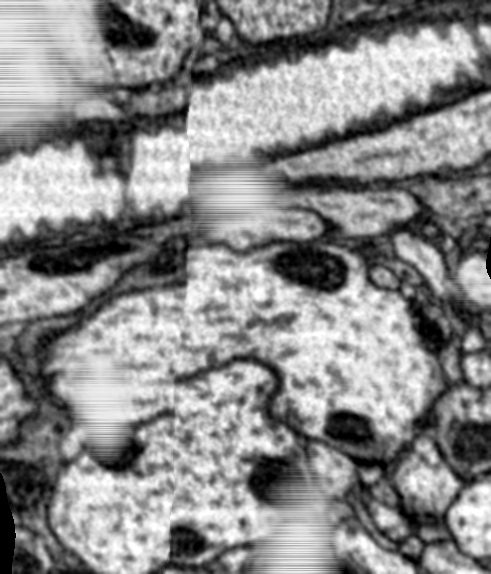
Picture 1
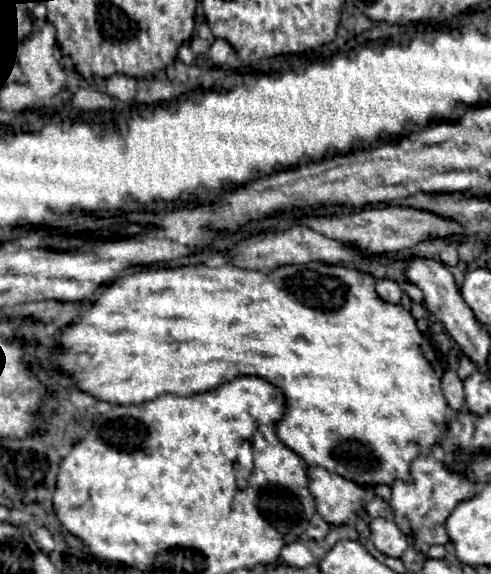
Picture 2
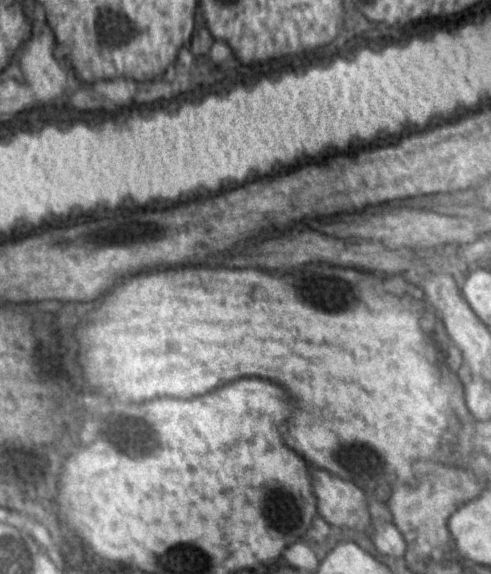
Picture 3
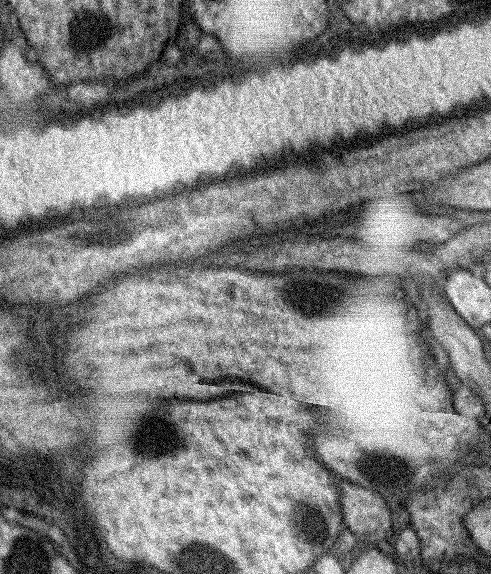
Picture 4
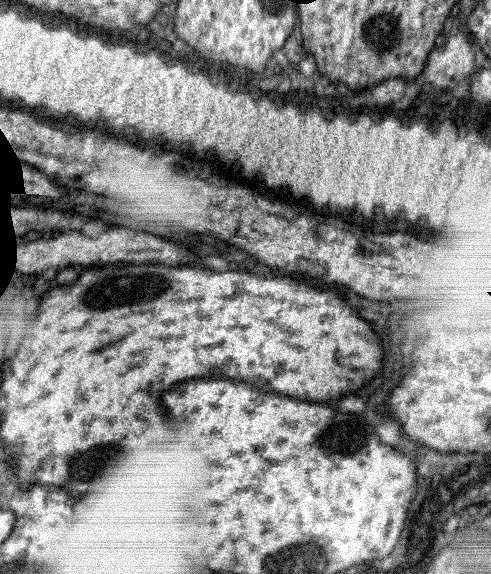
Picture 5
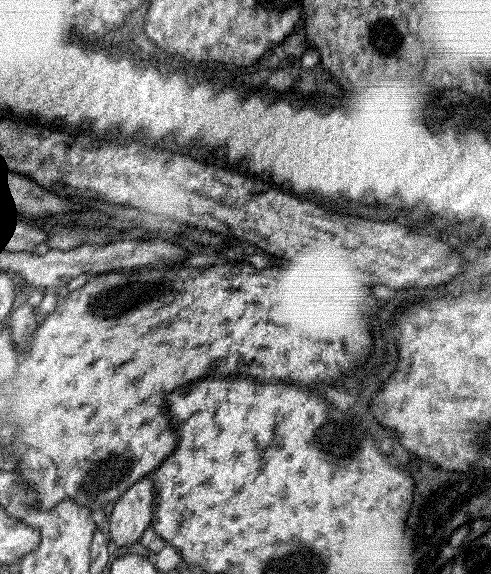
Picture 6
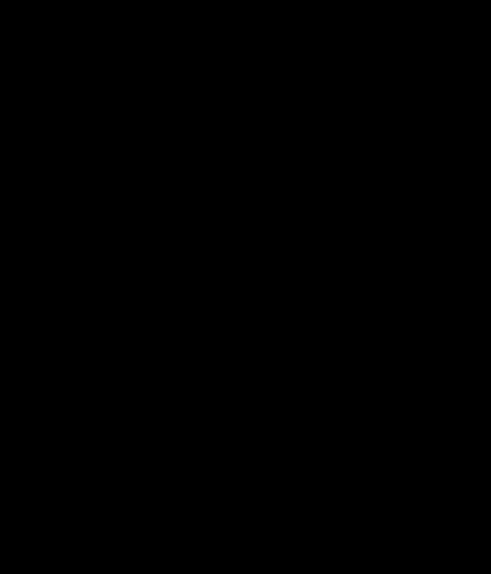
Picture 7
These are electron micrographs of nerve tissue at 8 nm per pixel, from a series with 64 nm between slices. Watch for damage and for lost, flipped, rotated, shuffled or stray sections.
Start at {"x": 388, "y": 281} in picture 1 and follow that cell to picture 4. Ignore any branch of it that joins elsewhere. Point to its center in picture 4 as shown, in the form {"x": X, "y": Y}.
{"x": 382, "y": 287}

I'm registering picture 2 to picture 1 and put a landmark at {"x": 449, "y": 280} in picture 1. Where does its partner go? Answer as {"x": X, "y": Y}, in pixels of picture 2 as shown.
{"x": 451, "y": 298}

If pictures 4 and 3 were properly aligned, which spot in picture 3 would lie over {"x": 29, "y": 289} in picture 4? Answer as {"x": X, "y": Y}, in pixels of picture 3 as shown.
{"x": 53, "y": 285}

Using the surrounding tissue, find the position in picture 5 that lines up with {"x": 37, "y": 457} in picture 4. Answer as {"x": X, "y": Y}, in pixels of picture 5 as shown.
{"x": 463, "y": 448}

